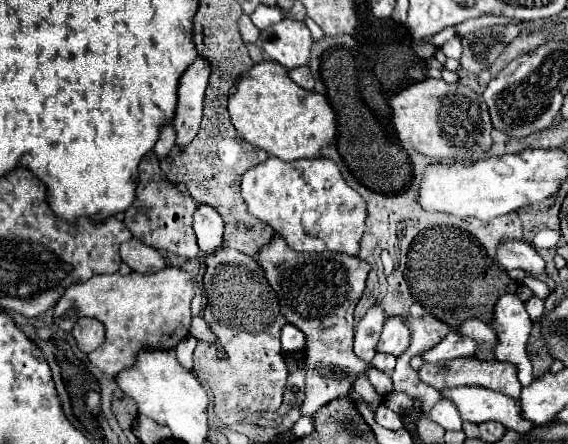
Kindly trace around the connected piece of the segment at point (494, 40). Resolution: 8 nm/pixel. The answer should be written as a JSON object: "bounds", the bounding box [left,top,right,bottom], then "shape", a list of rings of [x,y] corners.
{"bounds":[461,24,521,74],"shape":[[[515,24],[507,26],[491,26],[481,28],[477,32],[471,32],[463,36],[463,56],[461,56],[461,68],[481,74],[487,70],[503,52],[503,48],[513,42],[519,36],[521,28]]]}

